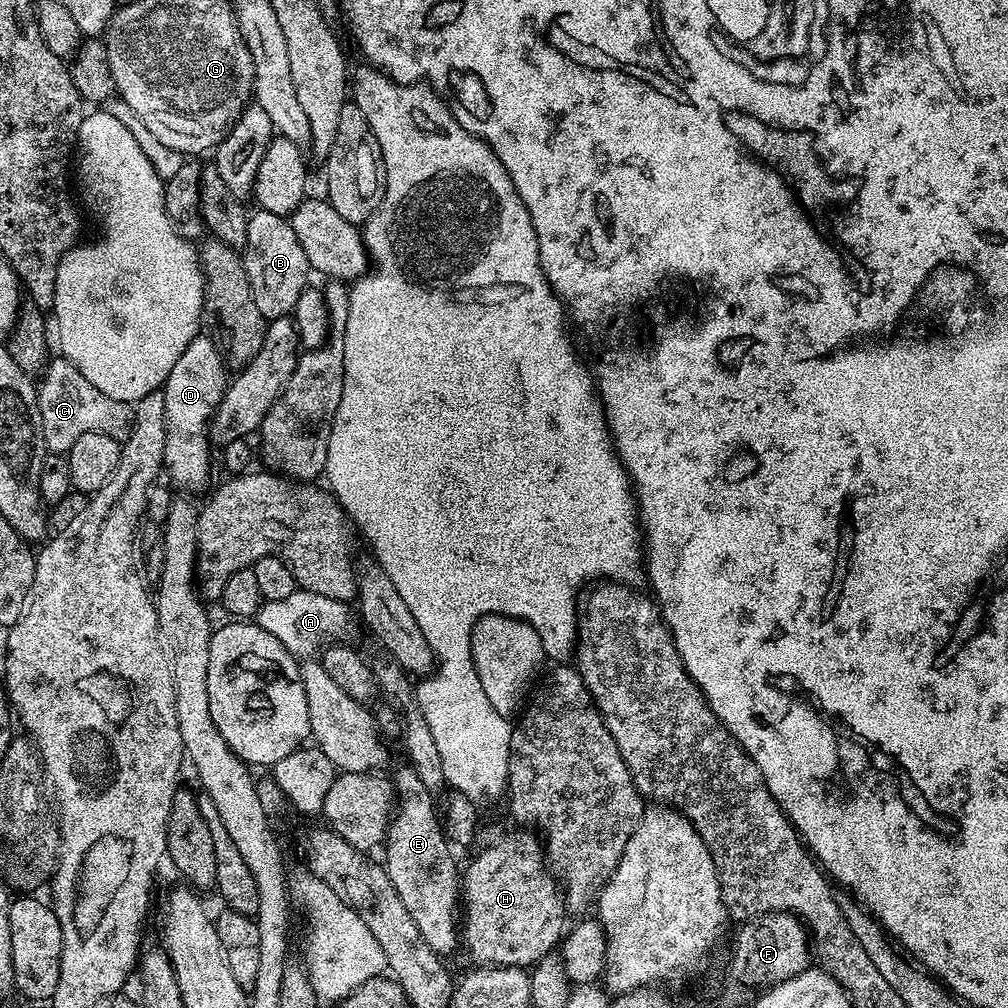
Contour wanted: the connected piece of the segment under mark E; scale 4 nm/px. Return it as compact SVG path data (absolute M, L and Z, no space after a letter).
M403 767L394 775L394 815L388 826L388 839L382 848L382 863L390 874L390 882L394 882L394 890L398 890L398 898L402 898L406 910L410 910L414 926L418 926L422 938L426 938L426 946L430 946L430 950L434 950L437 956L448 958L456 944L458 948L458 925L462 920L462 876L458 868L456 872L456 860L451 852L453 849L444 834L437 801L436 804L432 801L435 800L433 793L422 786L422 778L414 774L412 767Z

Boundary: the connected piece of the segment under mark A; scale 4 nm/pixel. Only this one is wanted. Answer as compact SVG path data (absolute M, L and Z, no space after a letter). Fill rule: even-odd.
M298 590L282 598L282 602L265 600L256 611L254 623L262 630L266 630L266 634L274 634L274 638L278 638L278 642L282 642L282 646L286 646L286 650L292 656L312 658L331 645L347 641L349 639L347 636L355 630L356 624L358 628L357 617L353 609L351 612L348 607L343 600Z

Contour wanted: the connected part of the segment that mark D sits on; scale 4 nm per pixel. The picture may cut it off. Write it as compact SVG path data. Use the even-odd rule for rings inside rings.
M197 334L183 350L162 387L166 402L164 468L180 490L189 493L203 493L209 487L208 471L212 468L213 449L208 439L208 424L225 392L224 364L225 357L216 347L215 339L208 334Z

